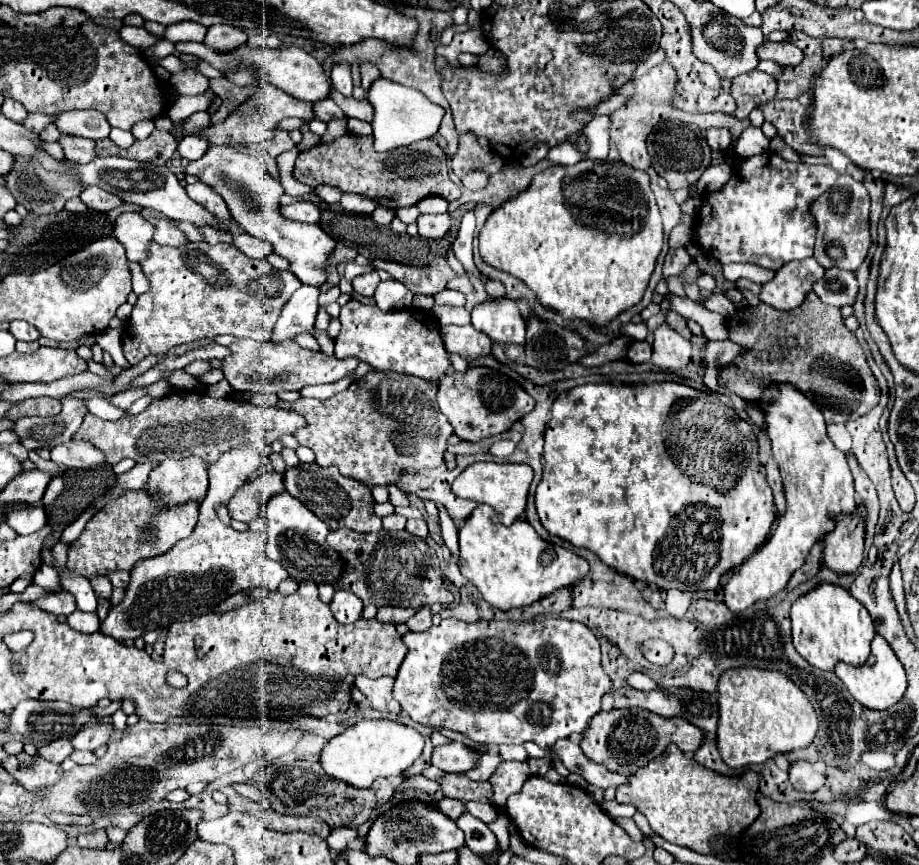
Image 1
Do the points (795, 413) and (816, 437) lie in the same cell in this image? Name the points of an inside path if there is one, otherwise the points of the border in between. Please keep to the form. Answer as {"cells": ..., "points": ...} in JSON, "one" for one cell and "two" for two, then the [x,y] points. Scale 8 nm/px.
{"cells":"one","points":[[807,425]]}

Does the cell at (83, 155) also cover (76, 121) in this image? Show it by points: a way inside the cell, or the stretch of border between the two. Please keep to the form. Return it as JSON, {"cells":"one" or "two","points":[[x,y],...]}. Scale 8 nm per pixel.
{"cells":"two","points":[[61,133],[67,133],[68,135],[77,135],[78,137],[87,137],[88,139],[93,139],[95,142]]}

